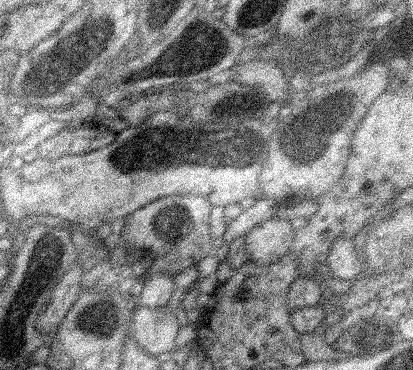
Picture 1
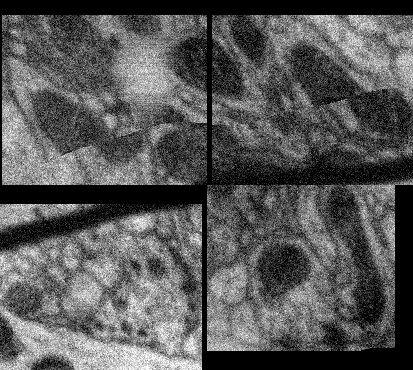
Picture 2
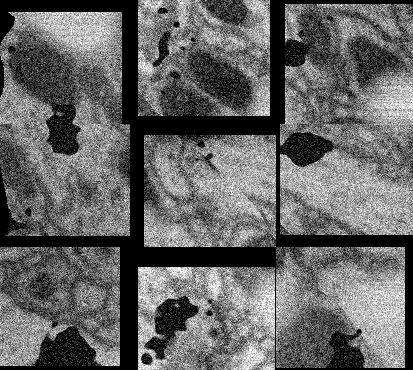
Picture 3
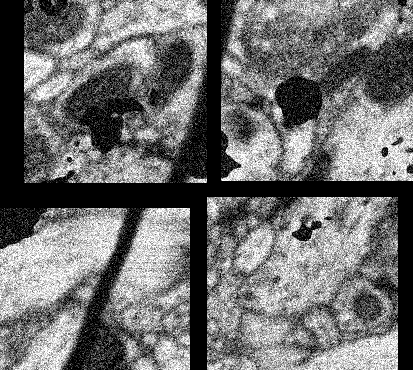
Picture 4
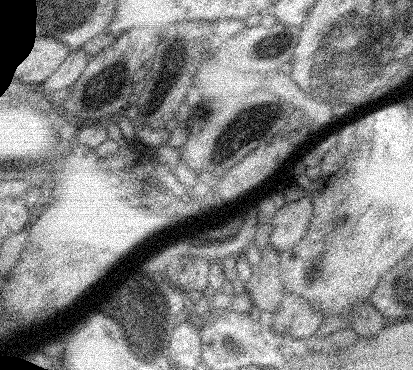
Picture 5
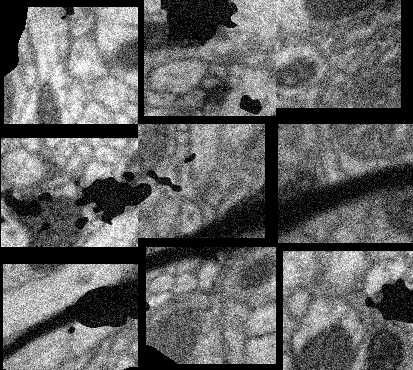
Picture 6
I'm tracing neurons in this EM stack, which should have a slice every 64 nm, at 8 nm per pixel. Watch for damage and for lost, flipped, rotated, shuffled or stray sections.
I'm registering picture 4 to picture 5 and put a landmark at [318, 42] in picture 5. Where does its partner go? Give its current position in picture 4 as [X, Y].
[248, 9]

